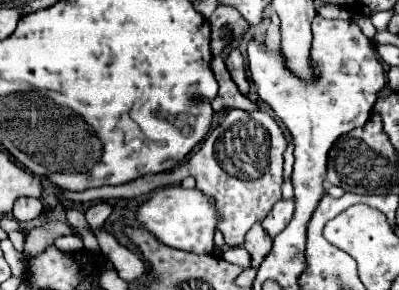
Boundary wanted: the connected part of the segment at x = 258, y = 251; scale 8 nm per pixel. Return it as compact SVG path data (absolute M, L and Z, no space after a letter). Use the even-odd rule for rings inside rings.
M261 223L253 225L253 229L245 235L245 245L243 245L251 255L251 267L257 269L261 265L261 261L265 259L265 255L271 249L271 245L273 245L273 241L271 241L271 237L265 237Z

